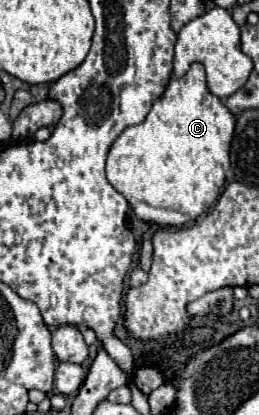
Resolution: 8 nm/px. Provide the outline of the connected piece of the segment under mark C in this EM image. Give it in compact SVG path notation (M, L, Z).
M193 63L185 77L169 81L163 97L153 103L143 123L129 125L117 137L107 157L107 181L127 199L141 221L181 227L209 211L211 205L217 201L225 185L225 171L229 169L229 147L233 129L235 117L229 113L219 97L209 93L203 65Z

